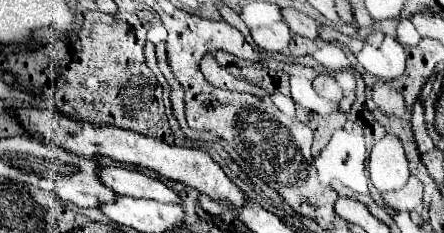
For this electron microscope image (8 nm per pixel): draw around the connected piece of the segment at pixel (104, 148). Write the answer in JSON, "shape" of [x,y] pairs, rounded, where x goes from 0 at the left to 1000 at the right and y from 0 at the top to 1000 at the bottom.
{"shape":[[[36,468],[50,536],[77,571],[77,579],[95,579],[104,597],[113,597],[113,614],[162,648],[171,665],[198,674],[207,682],[212,665],[239,665],[252,674],[257,691],[270,700],[297,700],[311,717],[329,717],[342,725],[351,742],[360,742],[365,760],[392,768],[392,777],[410,777],[437,811],[446,811],[450,828],[464,828],[468,845],[514,871],[514,888],[541,888],[550,871],[550,828],[509,760],[509,742],[500,734],[500,717],[491,700],[482,700],[482,682],[446,639],[414,639],[414,631],[383,631],[369,605],[315,579],[315,571],[297,571],[284,554],[266,554],[261,536],[225,536],[212,545],[203,528],[180,528],[180,519],[158,519],[149,502],[140,502],[131,476],[90,476],[90,468]]]}

